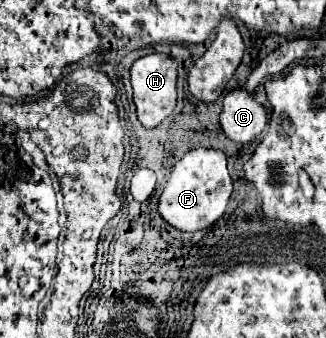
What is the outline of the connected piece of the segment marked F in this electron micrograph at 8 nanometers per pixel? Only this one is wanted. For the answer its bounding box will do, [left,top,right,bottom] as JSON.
[158,148,232,232]

